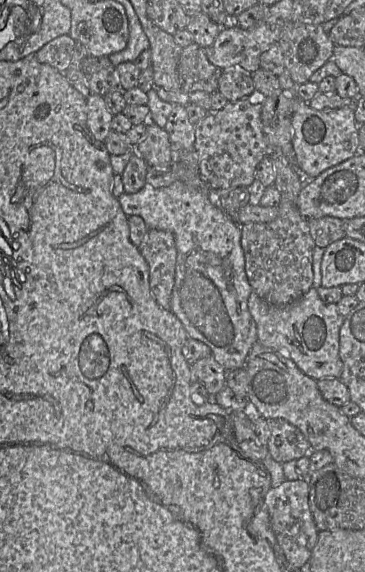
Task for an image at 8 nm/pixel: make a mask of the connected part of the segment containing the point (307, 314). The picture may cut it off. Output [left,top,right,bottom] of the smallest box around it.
[248,287,345,380]

